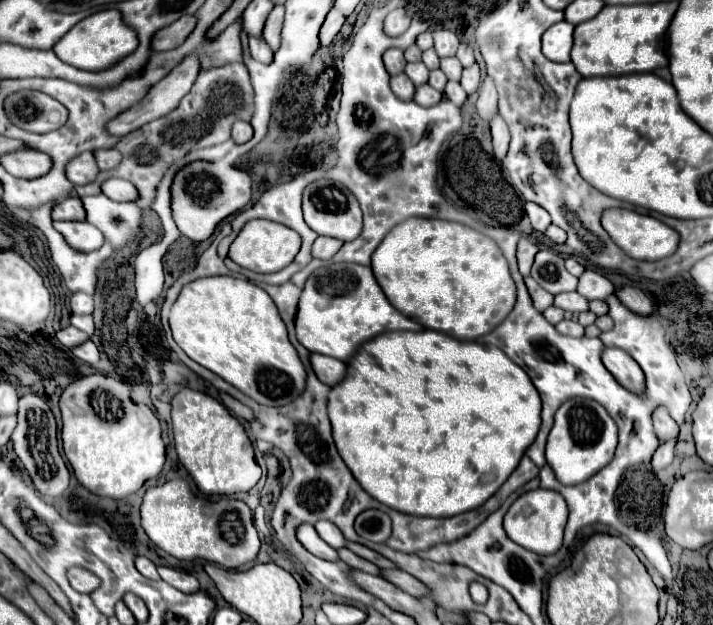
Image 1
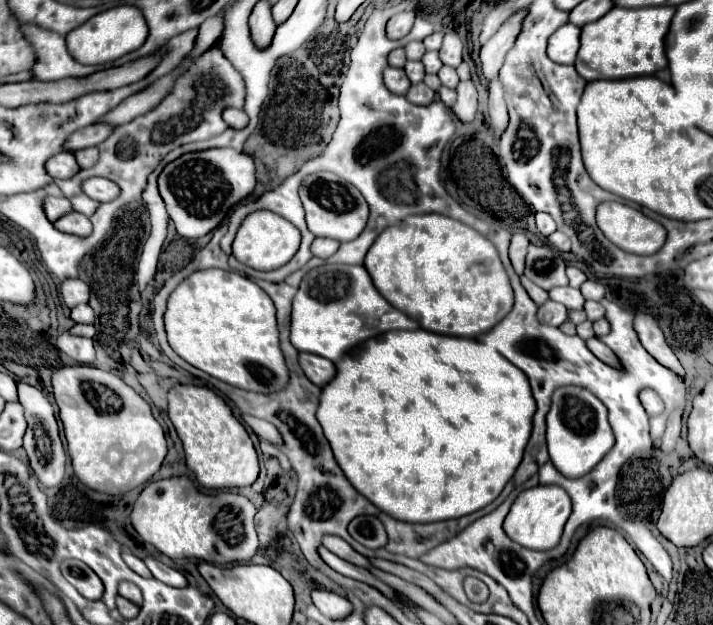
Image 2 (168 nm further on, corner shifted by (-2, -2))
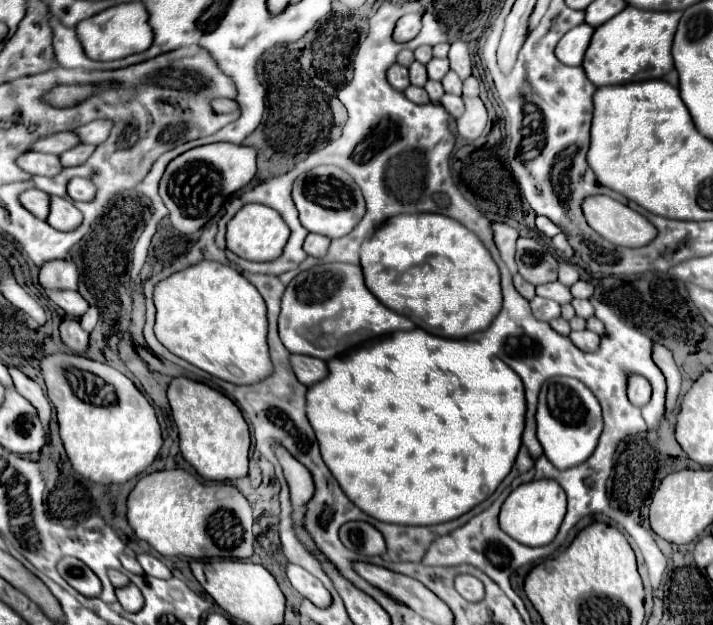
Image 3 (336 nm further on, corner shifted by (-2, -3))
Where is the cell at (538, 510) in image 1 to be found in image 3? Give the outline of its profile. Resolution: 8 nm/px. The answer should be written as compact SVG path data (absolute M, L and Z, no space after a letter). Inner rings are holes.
M551 478L531 480L531 482L517 486L507 496L507 500L501 506L499 526L503 532L511 534L517 542L521 542L525 546L545 546L557 536L557 530L565 516L565 506L567 506L565 492L555 480L551 480Z

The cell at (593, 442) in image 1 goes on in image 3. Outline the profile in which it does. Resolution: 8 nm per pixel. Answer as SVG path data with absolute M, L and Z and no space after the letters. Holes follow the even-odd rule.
M553 376L543 384L539 392L535 420L537 420L537 440L541 442L545 456L559 470L579 466L581 462L585 462L593 454L603 430L601 406L595 394L579 380L565 376Z

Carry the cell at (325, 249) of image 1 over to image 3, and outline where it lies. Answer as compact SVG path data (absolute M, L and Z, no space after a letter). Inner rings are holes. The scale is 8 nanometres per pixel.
M309 234L305 238L305 244L303 244L303 250L313 256L313 258L323 258L327 254L327 248L329 248L331 240L323 234Z

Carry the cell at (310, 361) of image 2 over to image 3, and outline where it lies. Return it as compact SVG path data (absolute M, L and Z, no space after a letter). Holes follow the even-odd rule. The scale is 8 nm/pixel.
M289 356L289 364L291 370L295 372L297 380L305 386L313 386L315 382L323 380L327 376L327 364L319 358L311 358L311 356Z

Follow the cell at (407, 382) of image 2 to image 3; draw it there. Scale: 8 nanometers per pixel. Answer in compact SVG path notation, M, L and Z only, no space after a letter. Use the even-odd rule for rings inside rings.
M421 328L409 330L409 332L395 332L385 338L381 338L377 344L357 348L349 354L331 358L327 362L329 374L325 380L313 384L307 388L307 420L315 432L315 438L321 448L323 462L339 480L339 486L343 492L347 492L347 498L363 512L367 512L371 518L389 522L389 524L407 524L407 526L425 526L425 524L441 524L449 522L453 518L459 518L461 514L469 512L473 506L483 502L487 496L491 496L497 486L503 482L503 478L509 474L515 456L521 446L521 434L525 428L525 392L523 382L503 360L497 356L489 356L477 342L471 340L451 340L451 338L439 338L433 336Z

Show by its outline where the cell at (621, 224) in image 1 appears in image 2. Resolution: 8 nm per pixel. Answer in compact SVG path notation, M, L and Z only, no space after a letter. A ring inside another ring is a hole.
M605 201L597 207L597 225L611 243L635 255L653 255L667 241L667 231L661 223L615 201Z

